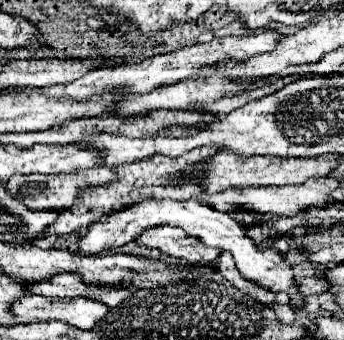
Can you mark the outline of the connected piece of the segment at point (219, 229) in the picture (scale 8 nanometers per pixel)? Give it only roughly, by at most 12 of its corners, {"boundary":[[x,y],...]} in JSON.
{"boundary":[[146,199],[80,237],[86,255],[158,225],[232,253],[244,279],[300,305],[290,263],[196,199]]}

